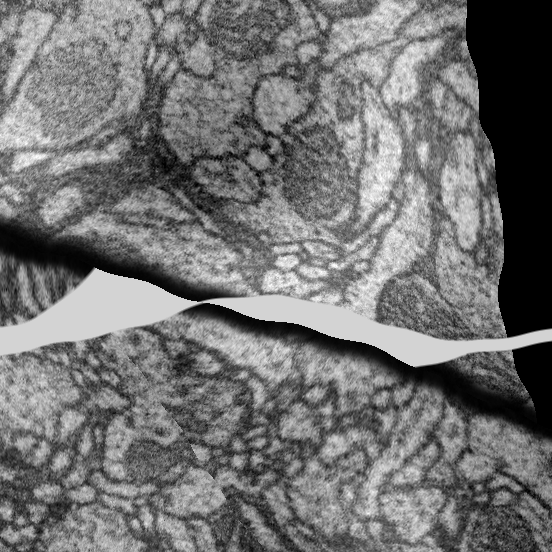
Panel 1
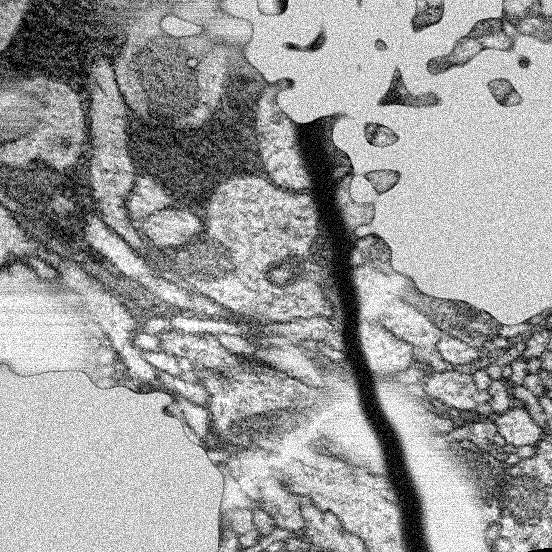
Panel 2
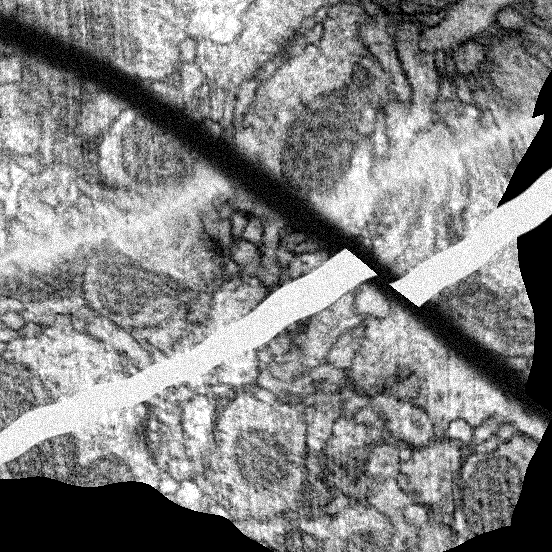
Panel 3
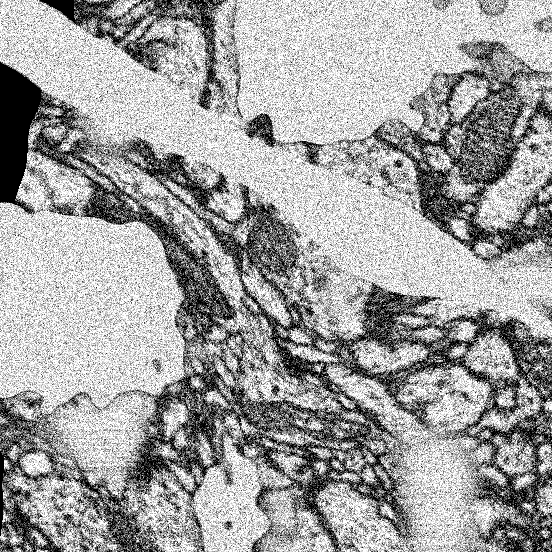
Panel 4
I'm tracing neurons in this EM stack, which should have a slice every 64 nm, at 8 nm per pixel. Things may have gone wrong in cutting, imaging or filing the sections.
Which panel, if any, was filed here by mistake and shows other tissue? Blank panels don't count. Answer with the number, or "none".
none

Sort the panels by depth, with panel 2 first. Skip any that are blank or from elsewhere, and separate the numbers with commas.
2, 4, 1, 3

